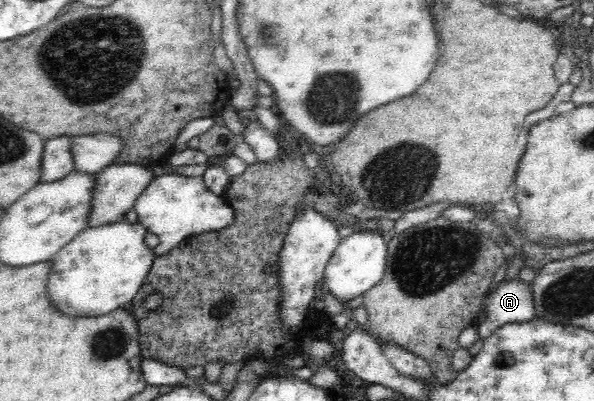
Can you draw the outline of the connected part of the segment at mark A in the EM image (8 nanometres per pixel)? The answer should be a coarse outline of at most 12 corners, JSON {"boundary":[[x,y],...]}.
{"boundary":[[532,281],[488,287],[476,316],[480,340],[503,324],[534,318]]}

